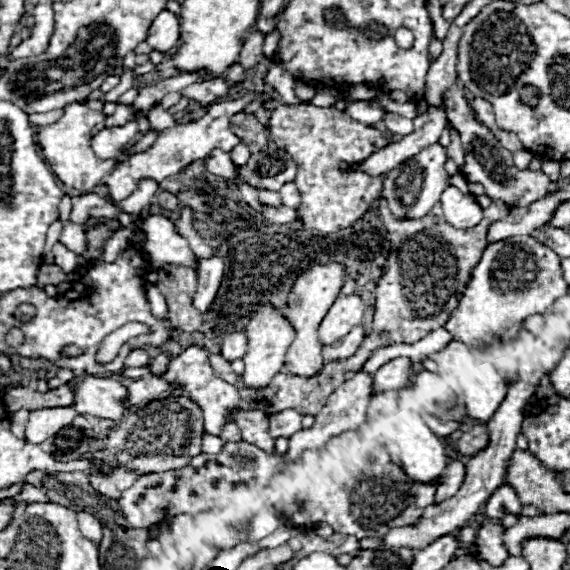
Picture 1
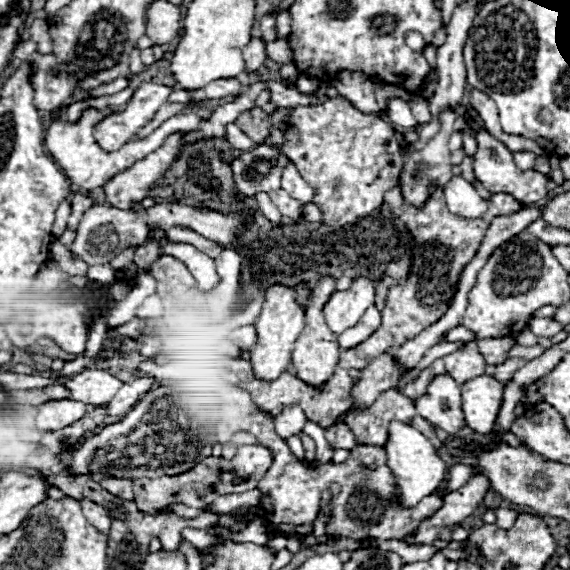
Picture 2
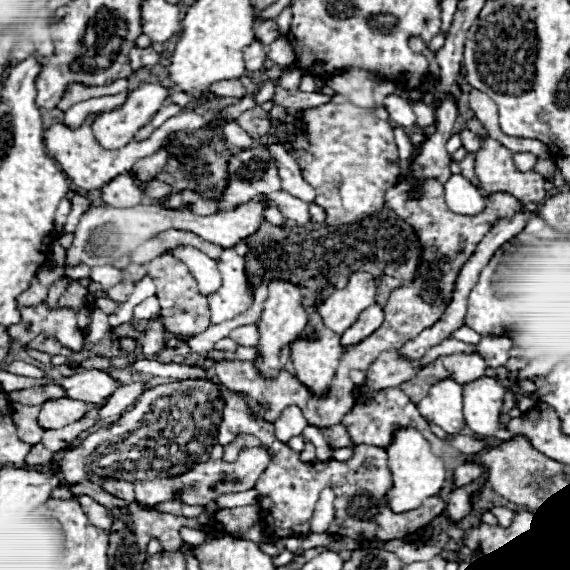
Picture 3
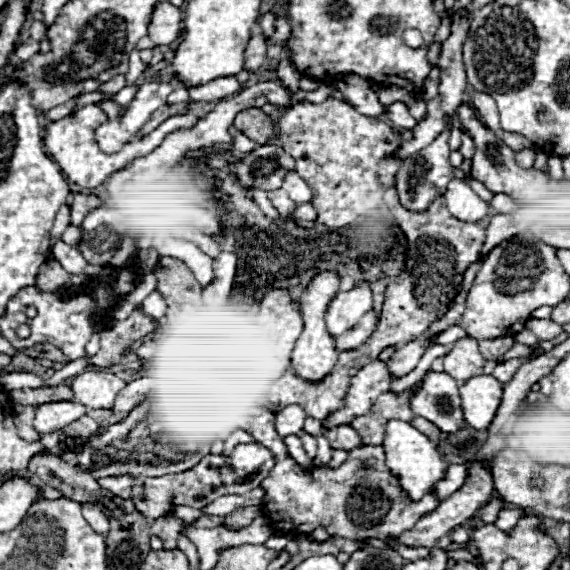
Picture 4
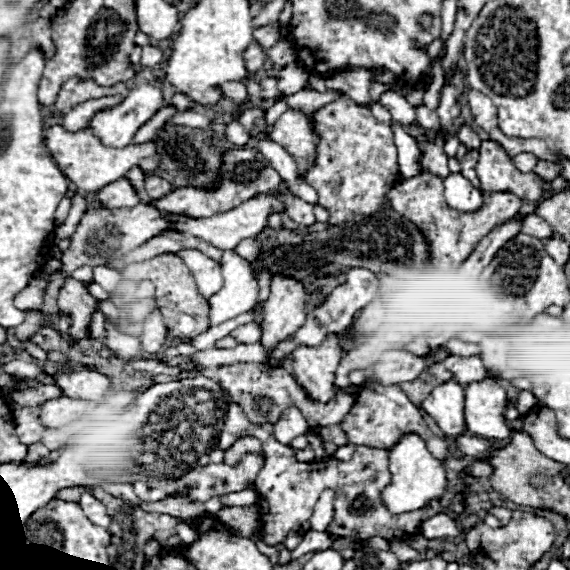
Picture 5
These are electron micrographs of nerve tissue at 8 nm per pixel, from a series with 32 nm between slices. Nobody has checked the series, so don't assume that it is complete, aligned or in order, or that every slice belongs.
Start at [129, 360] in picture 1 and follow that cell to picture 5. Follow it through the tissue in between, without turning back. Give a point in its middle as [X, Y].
[154, 329]

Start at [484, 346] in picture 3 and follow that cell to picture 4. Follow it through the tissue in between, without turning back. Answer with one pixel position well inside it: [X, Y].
[489, 348]

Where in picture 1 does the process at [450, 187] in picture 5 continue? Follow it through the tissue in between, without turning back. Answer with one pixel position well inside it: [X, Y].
[459, 211]

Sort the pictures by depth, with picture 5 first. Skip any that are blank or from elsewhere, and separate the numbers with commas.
5, 3, 2, 4, 1

